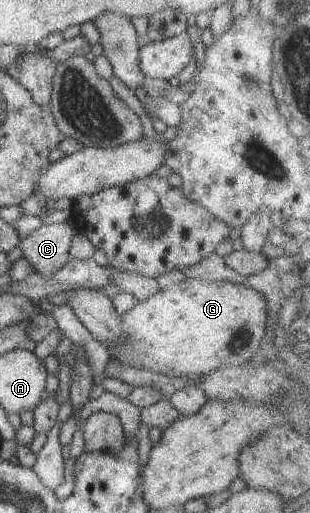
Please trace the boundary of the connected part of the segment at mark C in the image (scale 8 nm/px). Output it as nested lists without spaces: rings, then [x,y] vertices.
[[[67,221],[54,225],[42,225],[30,235],[19,238],[19,249],[40,275],[48,276],[62,269],[68,258],[73,239],[78,235]]]

